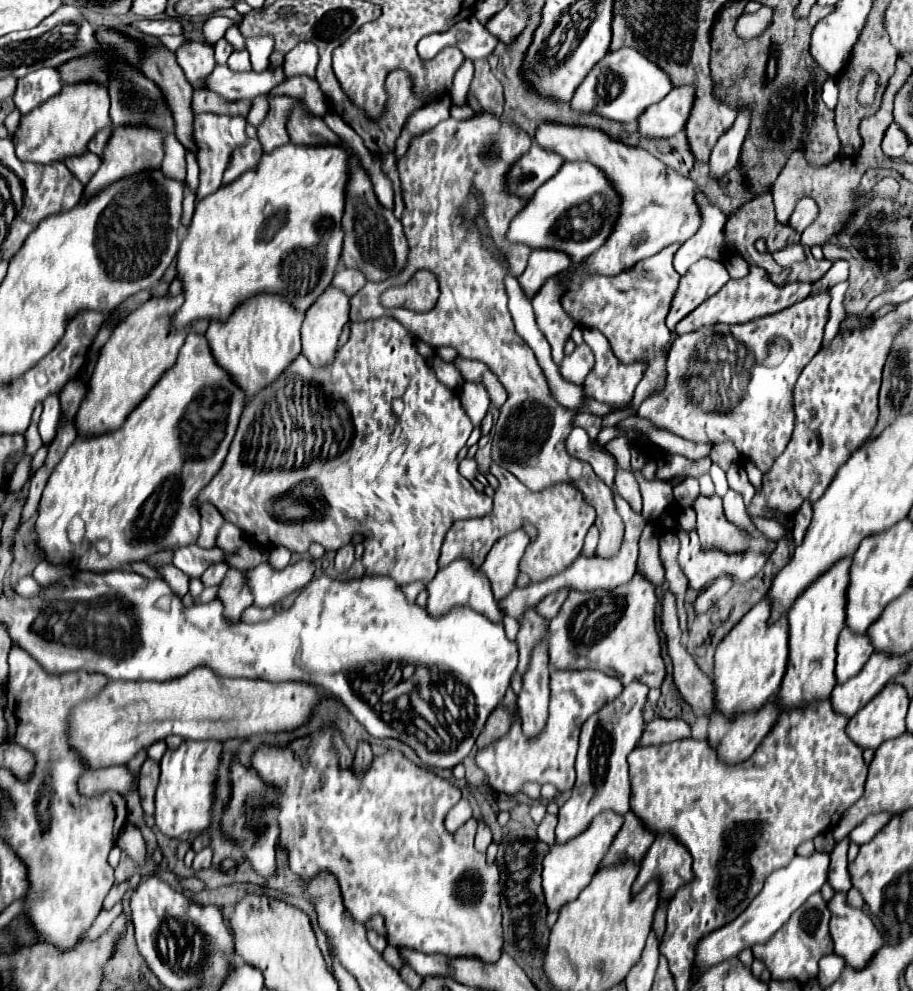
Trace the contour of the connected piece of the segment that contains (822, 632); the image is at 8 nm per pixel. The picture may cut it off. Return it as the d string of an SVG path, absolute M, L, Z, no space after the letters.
M843 557L833 563L821 579L815 579L789 609L789 665L777 693L781 709L813 703L815 699L827 699L835 679L835 645L841 629L845 627L845 601L849 587L849 567L853 557Z

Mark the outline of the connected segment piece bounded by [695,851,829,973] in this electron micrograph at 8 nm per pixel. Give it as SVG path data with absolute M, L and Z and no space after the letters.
M815 851L809 857L795 857L787 867L773 871L767 877L767 883L763 885L761 893L751 901L751 905L731 923L723 925L721 929L709 933L703 937L697 945L697 955L695 955L695 965L703 973L711 965L721 963L723 959L737 957L743 947L753 947L755 943L765 943L773 937L777 929L783 927L783 923L791 917L793 911L797 911L809 895L821 891L823 883L827 881L827 871L829 871L829 853L819 853Z

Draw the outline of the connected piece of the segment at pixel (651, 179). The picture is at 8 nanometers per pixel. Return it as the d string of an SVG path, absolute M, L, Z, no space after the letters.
M539 123L535 129L535 141L547 151L555 151L555 153L563 155L565 161L589 161L589 163L597 165L613 181L613 187L619 189L619 195L623 199L621 201L621 217L619 217L619 223L615 225L615 231L609 235L607 245L603 245L595 255L587 257L585 271L581 275L587 275L589 271L597 271L601 275L617 275L619 271L633 267L637 261L647 259L647 255L659 253L663 247L667 247L671 243L685 243L699 231L701 207L695 201L697 185L689 177L683 177L677 171L667 169L667 165L663 165L649 151L645 151L641 147L625 145L595 127L563 125L563 123Z

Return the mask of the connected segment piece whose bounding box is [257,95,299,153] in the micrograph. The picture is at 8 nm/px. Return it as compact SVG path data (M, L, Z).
M281 95L281 97L269 99L269 103L271 103L271 113L267 113L265 121L257 127L257 137L259 137L259 143L265 153L273 151L279 145L289 143L285 123L287 123L287 115L289 115L291 107L297 105L299 101L293 97Z

